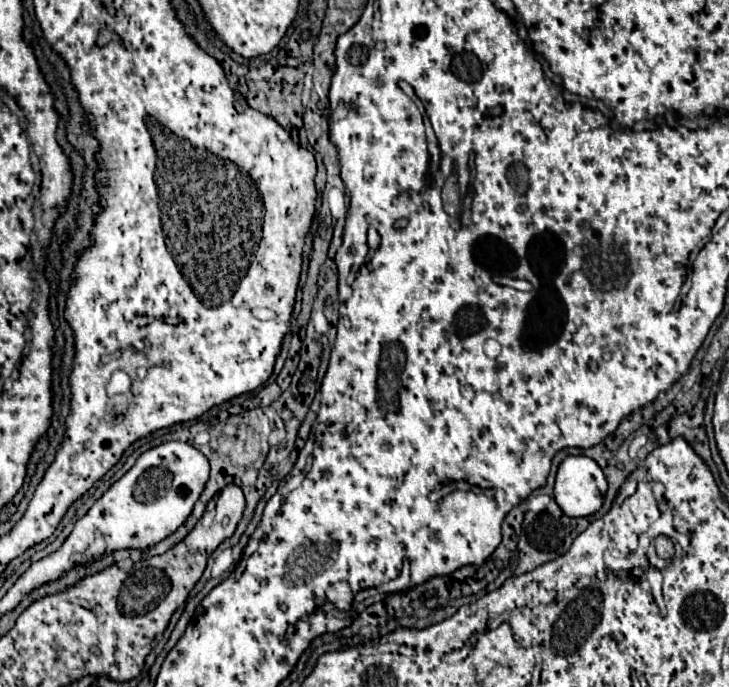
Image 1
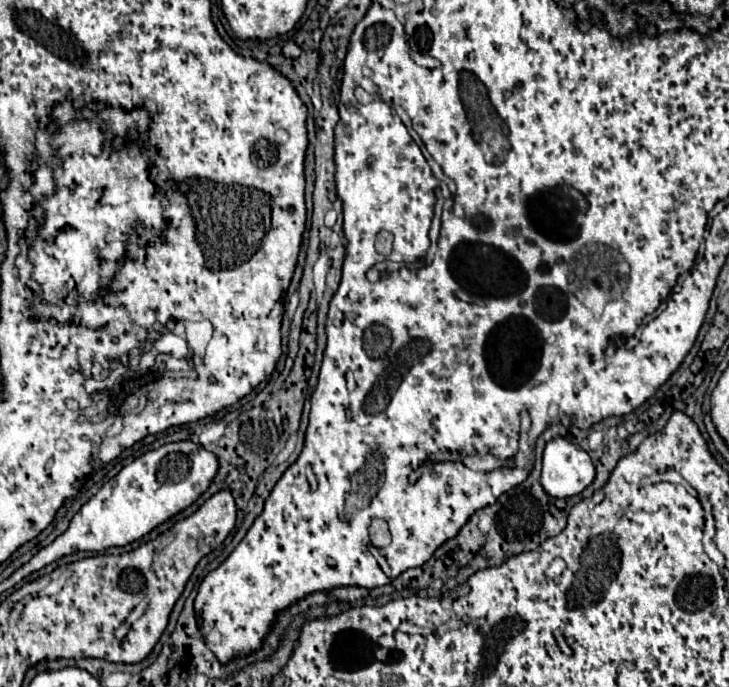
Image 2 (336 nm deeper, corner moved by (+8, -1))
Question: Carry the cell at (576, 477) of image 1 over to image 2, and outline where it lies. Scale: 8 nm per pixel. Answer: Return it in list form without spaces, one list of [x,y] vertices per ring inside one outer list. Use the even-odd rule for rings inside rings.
[[[562,436],[546,442],[542,460],[542,488],[550,496],[576,496],[594,482],[594,474],[594,464],[586,450]]]

